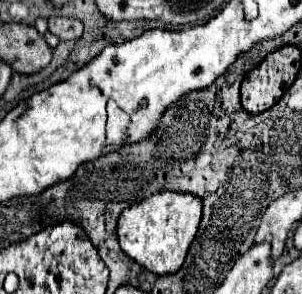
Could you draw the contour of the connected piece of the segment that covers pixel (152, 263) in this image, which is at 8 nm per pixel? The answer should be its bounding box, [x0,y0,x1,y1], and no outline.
[117,192,201,274]

